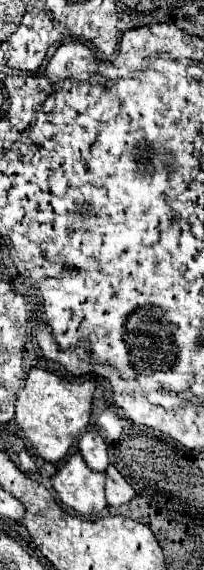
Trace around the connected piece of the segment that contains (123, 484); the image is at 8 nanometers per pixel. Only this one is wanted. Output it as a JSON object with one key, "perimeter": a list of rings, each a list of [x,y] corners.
{"perimeter":[[[107,466],[105,470],[107,482],[105,482],[105,498],[109,506],[121,506],[127,504],[133,496],[135,490],[129,486],[129,482],[115,470],[115,466]]]}

